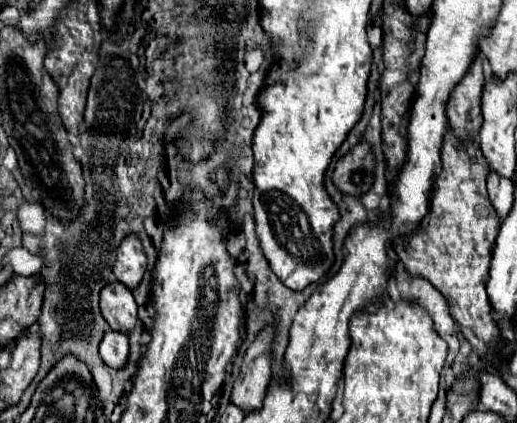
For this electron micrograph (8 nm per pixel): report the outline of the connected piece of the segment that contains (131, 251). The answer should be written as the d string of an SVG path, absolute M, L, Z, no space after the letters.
M130 235L118 247L118 259L114 265L114 275L118 277L118 281L122 285L126 285L128 289L134 289L140 285L144 273L146 273L146 257L142 253L140 239L136 235Z

